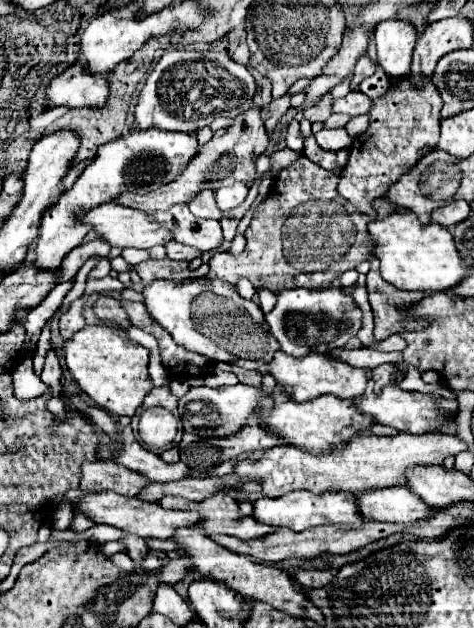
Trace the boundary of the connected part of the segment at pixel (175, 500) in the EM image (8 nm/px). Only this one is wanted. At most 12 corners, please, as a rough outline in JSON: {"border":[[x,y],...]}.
{"border":[[163,496],[161,502],[165,508],[185,510],[191,506],[179,496]]}

